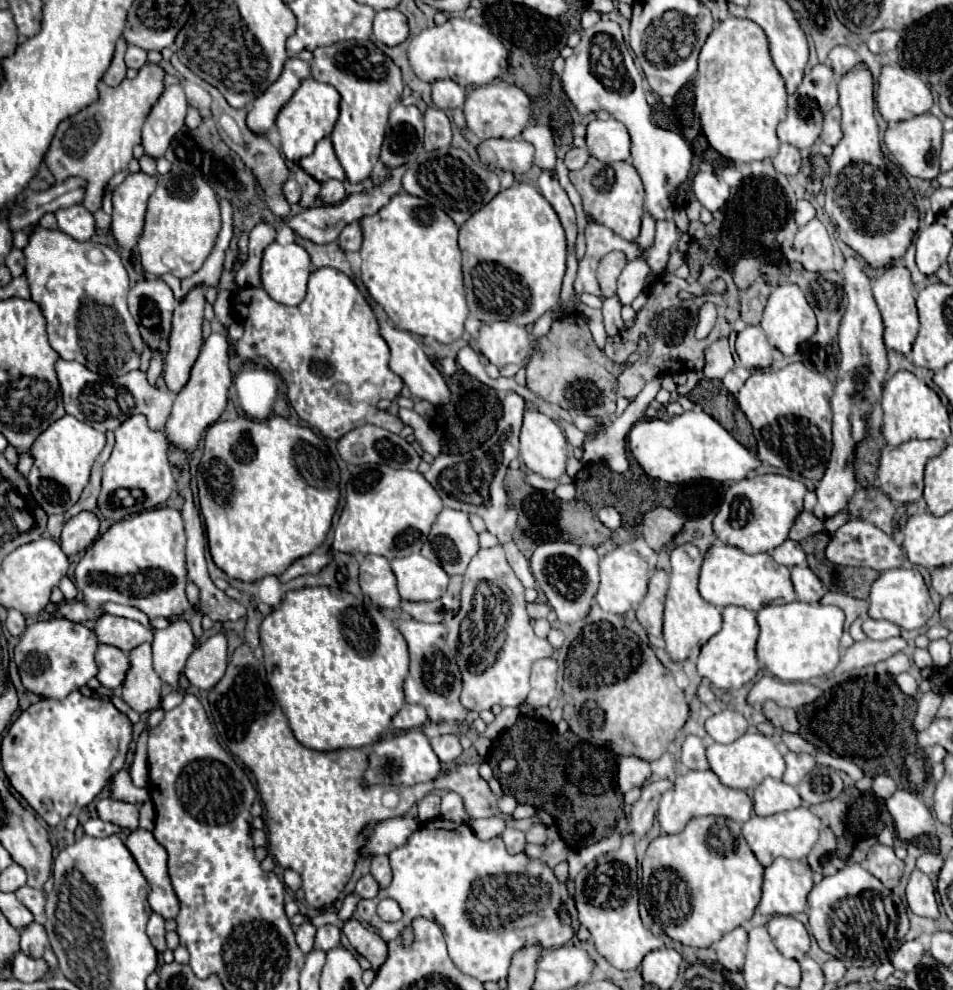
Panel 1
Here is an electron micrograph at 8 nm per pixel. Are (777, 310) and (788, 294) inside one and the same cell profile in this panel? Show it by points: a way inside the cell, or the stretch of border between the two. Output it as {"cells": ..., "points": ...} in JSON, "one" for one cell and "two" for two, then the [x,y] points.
{"cells":"one","points":[[780,299]]}

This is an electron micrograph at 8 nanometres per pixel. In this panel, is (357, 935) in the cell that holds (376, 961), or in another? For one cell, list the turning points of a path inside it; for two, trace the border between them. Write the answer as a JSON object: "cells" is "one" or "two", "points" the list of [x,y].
{"cells":"one","points":[[372,958]]}

